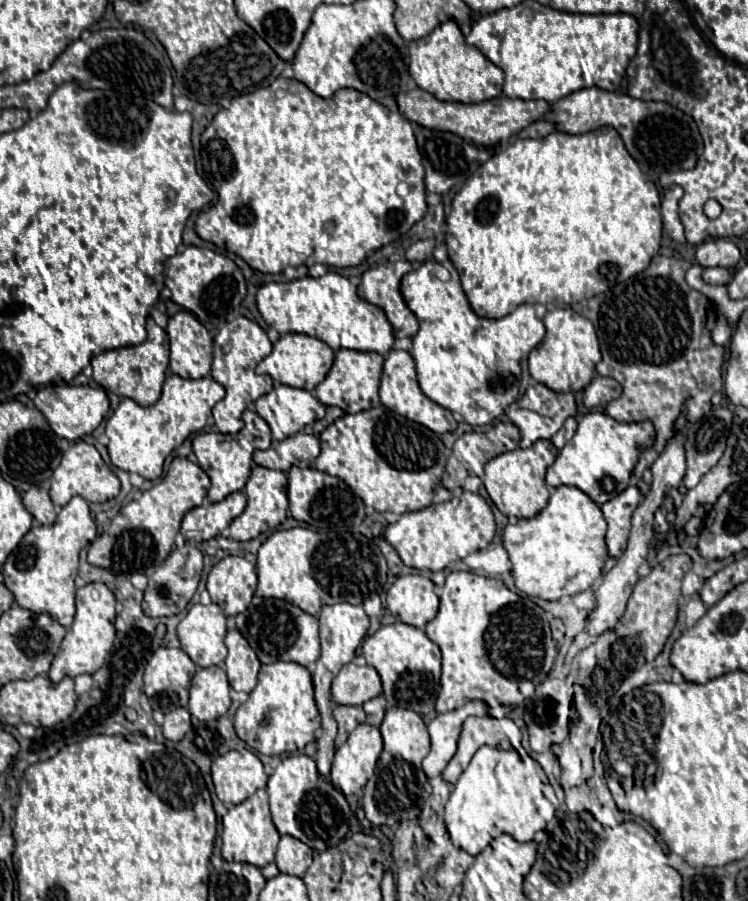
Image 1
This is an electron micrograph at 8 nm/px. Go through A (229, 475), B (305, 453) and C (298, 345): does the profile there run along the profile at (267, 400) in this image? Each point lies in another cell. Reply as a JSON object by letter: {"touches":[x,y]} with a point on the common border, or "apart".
{"A":{"touches":[266,422]},"B":{"touches":[289,436]},"C":{"touches":[295,387]}}

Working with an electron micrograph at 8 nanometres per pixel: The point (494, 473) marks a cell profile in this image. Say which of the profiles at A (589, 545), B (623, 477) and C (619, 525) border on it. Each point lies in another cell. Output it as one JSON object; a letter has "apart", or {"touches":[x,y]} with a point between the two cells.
{"A":{"touches":[538,513]},"B":{"touches":[546,471]},"C":"apart"}

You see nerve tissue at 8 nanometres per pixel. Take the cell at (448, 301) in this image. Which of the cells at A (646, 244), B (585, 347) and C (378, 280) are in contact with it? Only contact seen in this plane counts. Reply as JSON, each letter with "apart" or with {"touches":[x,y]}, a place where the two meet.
{"A":{"touches":[470,303]},"B":{"touches":[542,339]},"C":{"touches":[406,303]}}

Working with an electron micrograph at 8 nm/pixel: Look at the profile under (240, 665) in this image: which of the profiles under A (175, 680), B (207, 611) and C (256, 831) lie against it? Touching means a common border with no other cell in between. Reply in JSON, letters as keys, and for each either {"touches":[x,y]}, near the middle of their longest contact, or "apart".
{"A":"apart","B":{"touches":[224,638]},"C":"apart"}

